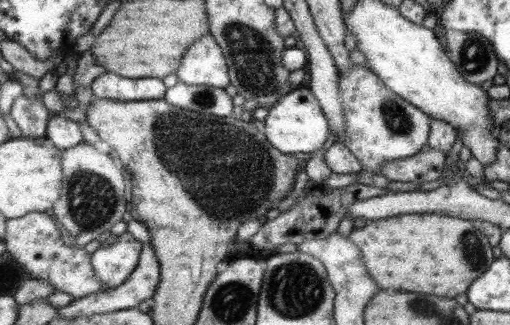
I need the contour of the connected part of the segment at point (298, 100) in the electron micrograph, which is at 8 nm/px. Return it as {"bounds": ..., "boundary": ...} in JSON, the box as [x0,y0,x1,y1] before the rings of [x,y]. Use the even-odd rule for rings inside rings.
{"bounds":[265,84,329,154],"boundary":[[[304,84],[294,92],[289,92],[284,99],[269,108],[265,118],[266,138],[274,148],[286,154],[296,152],[316,152],[321,150],[329,138],[329,119],[325,116],[313,92]]]}

